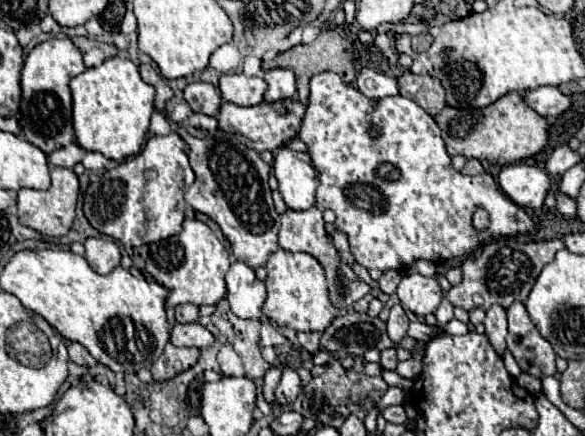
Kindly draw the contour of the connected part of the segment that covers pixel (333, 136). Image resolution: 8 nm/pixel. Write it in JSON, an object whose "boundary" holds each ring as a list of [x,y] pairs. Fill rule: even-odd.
{"boundary":[[[318,73],[310,81],[310,103],[302,119],[298,139],[308,145],[314,167],[320,173],[316,207],[320,211],[332,209],[336,213],[336,227],[348,235],[354,259],[368,269],[372,279],[380,279],[380,273],[388,269],[410,267],[418,259],[444,263],[446,259],[462,257],[474,251],[488,239],[528,233],[534,229],[530,215],[500,191],[488,171],[476,177],[464,177],[452,167],[436,121],[412,99],[402,95],[384,97],[374,111],[368,111],[368,107],[368,99],[352,85],[346,85],[340,75]],[[370,121],[382,127],[382,135],[378,139],[368,135]],[[478,205],[488,209],[492,217],[492,223],[486,231],[476,231],[470,225],[472,213]]]}

